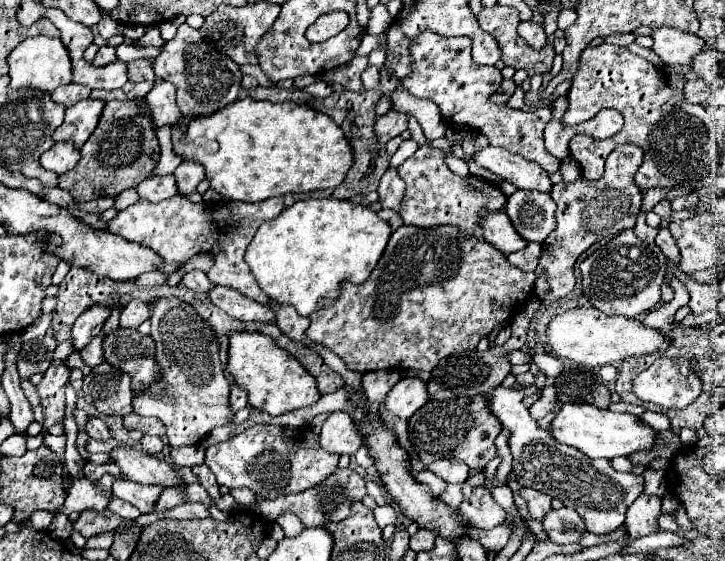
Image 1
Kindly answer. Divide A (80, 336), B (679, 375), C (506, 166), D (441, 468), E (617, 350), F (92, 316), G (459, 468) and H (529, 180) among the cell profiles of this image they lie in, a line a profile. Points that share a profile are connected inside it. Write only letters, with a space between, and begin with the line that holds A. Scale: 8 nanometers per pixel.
A F
B
C H
D G
E

